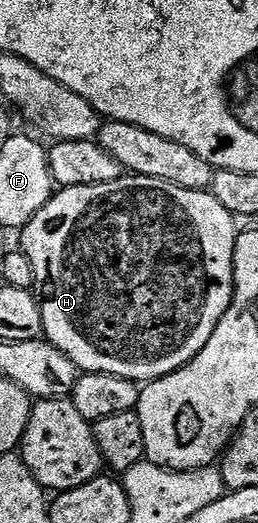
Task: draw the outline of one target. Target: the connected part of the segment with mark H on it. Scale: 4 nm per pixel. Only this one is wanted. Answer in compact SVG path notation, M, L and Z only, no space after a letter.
M125 175L113 183L93 183L89 187L60 188L52 192L51 198L29 219L29 223L21 230L23 236L22 253L33 263L35 288L39 299L41 319L43 320L43 337L51 342L57 351L65 354L83 373L104 373L117 375L136 383L155 381L158 377L177 371L182 365L188 365L209 343L209 335L221 323L221 315L231 306L235 294L235 264L233 263L233 247L237 232L236 218L231 216L221 203L209 191L185 191L185 187L177 187L173 183L165 183L165 179L137 177Z

